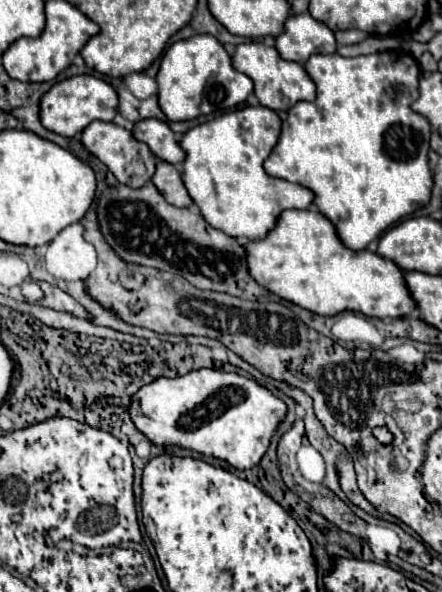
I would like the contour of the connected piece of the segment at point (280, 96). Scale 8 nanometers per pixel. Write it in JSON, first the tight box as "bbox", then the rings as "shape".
{"bbox":[233,43,315,111],"shape":[[[243,43],[237,47],[233,55],[233,67],[255,83],[255,95],[261,101],[263,107],[269,107],[273,111],[287,111],[299,101],[313,101],[315,97],[315,85],[309,73],[305,73],[305,67],[295,61],[285,61],[279,57],[275,47],[267,47],[263,43]]]}

